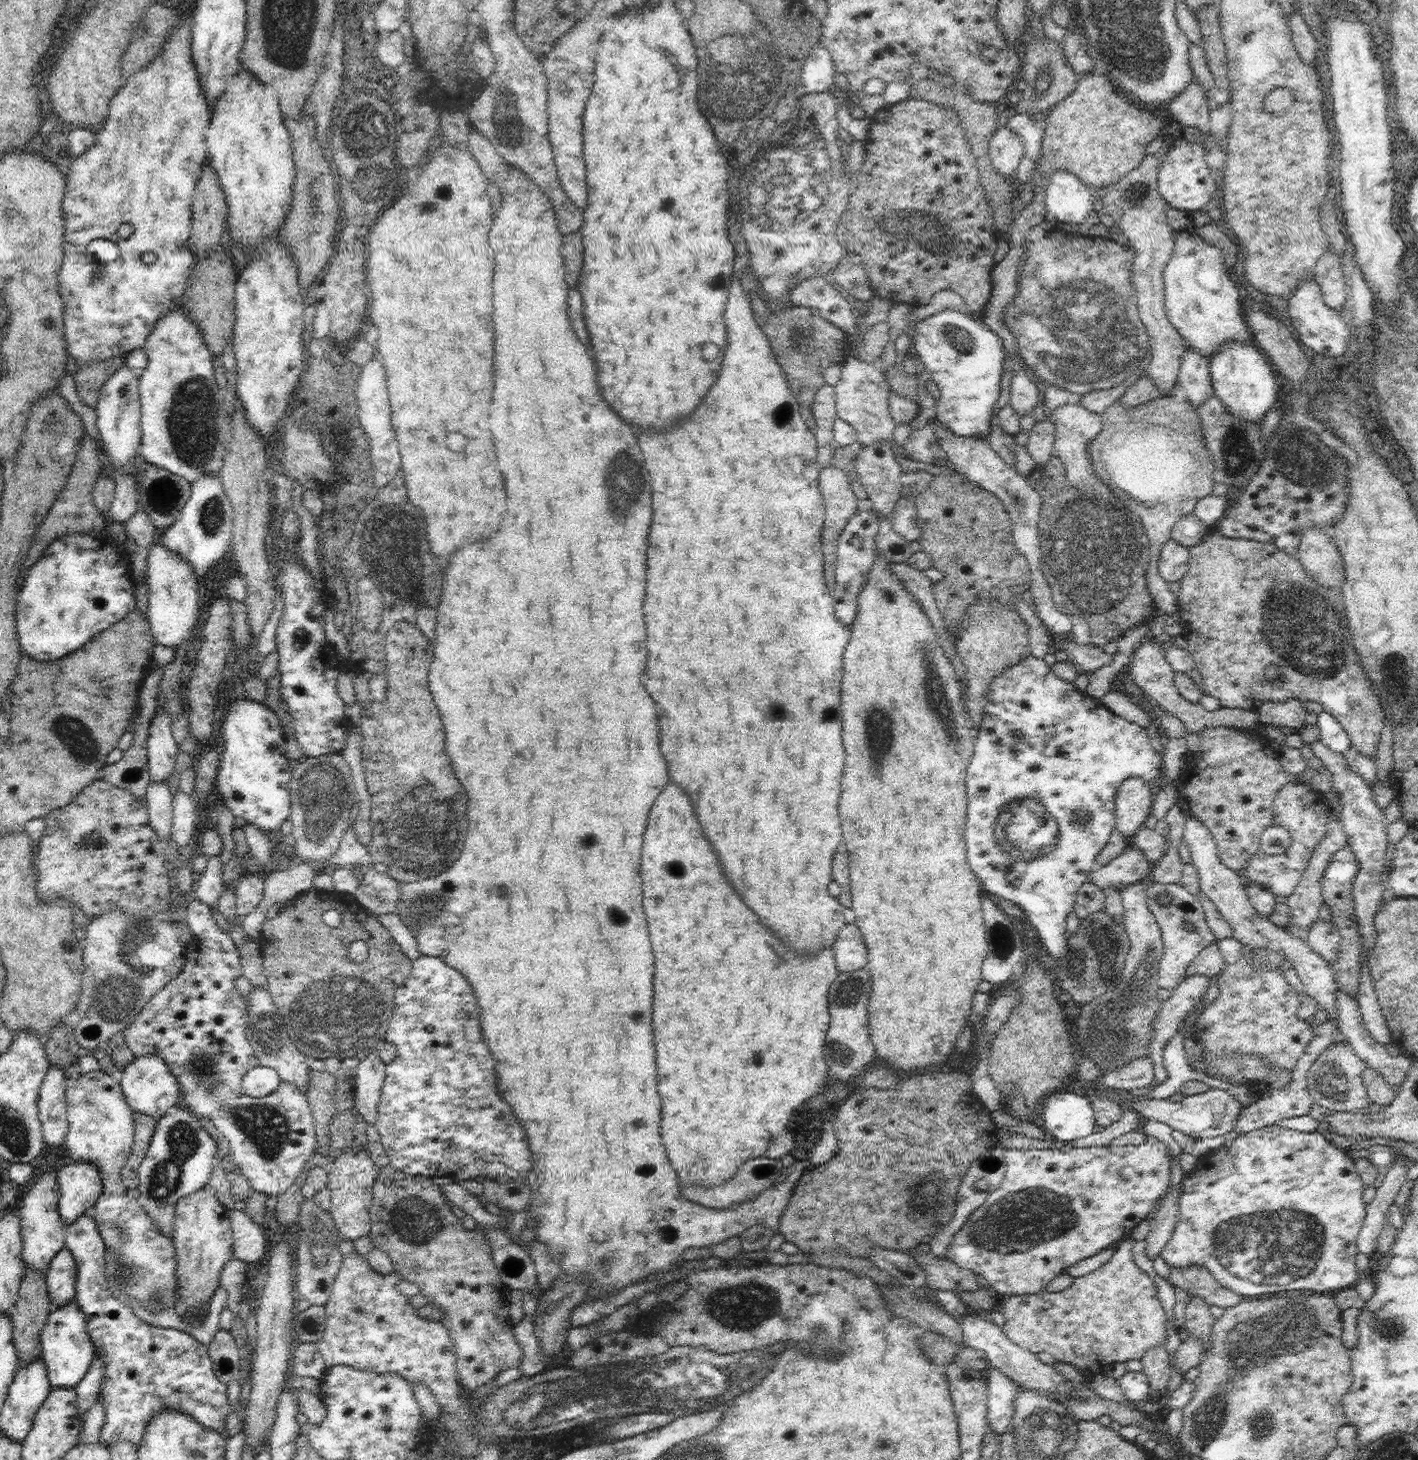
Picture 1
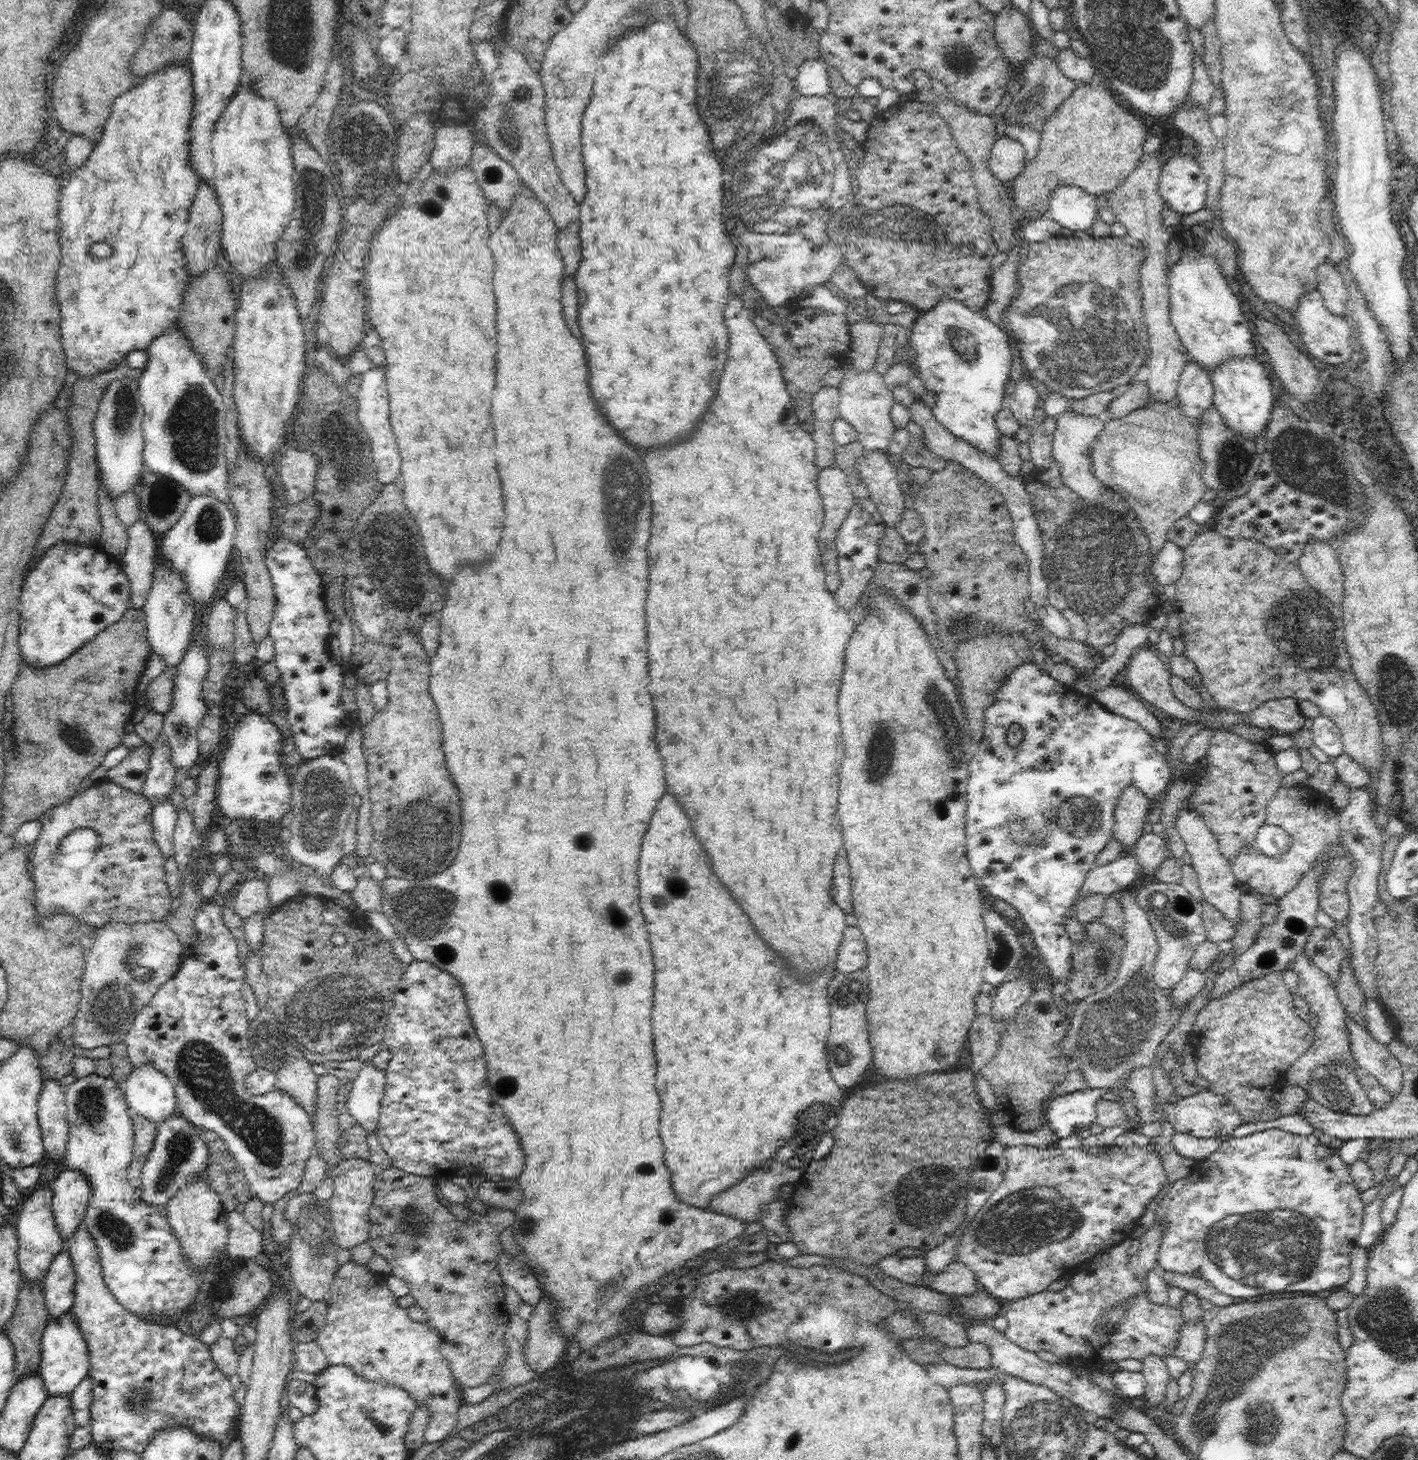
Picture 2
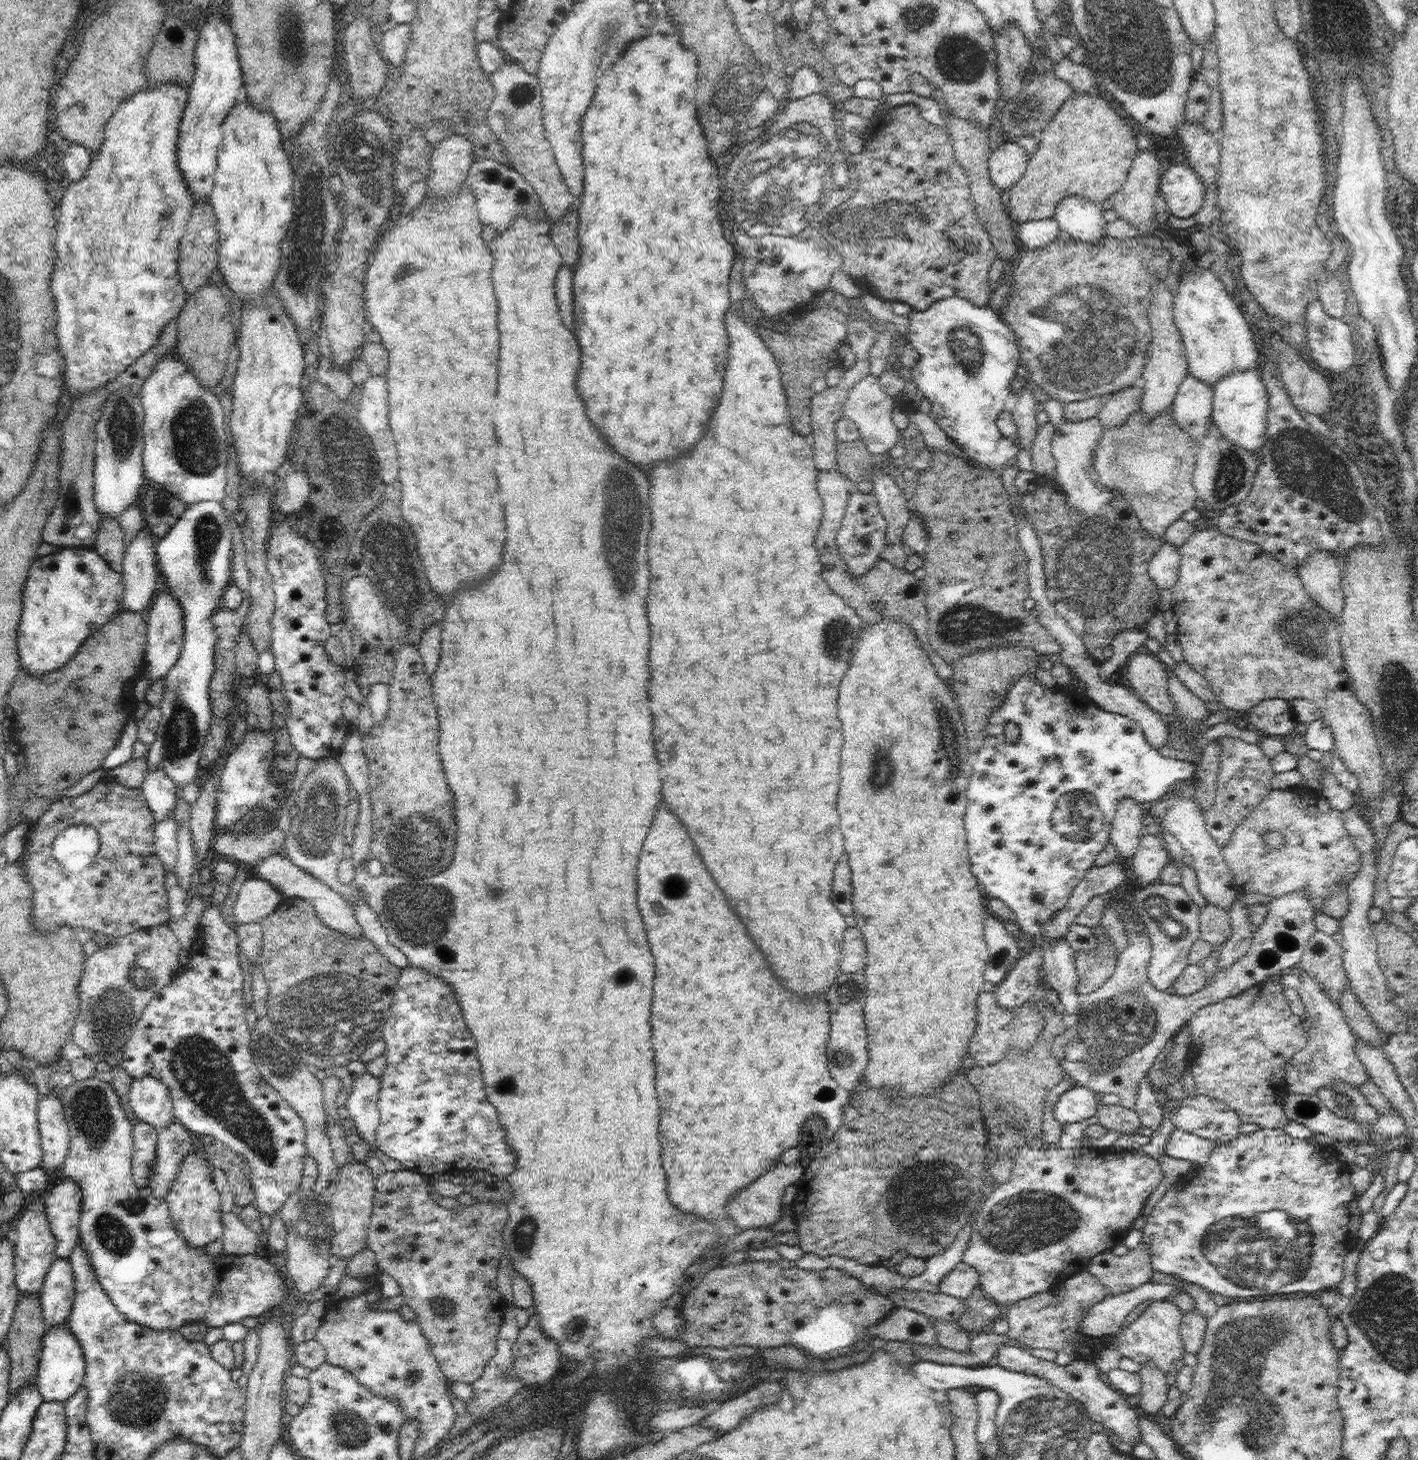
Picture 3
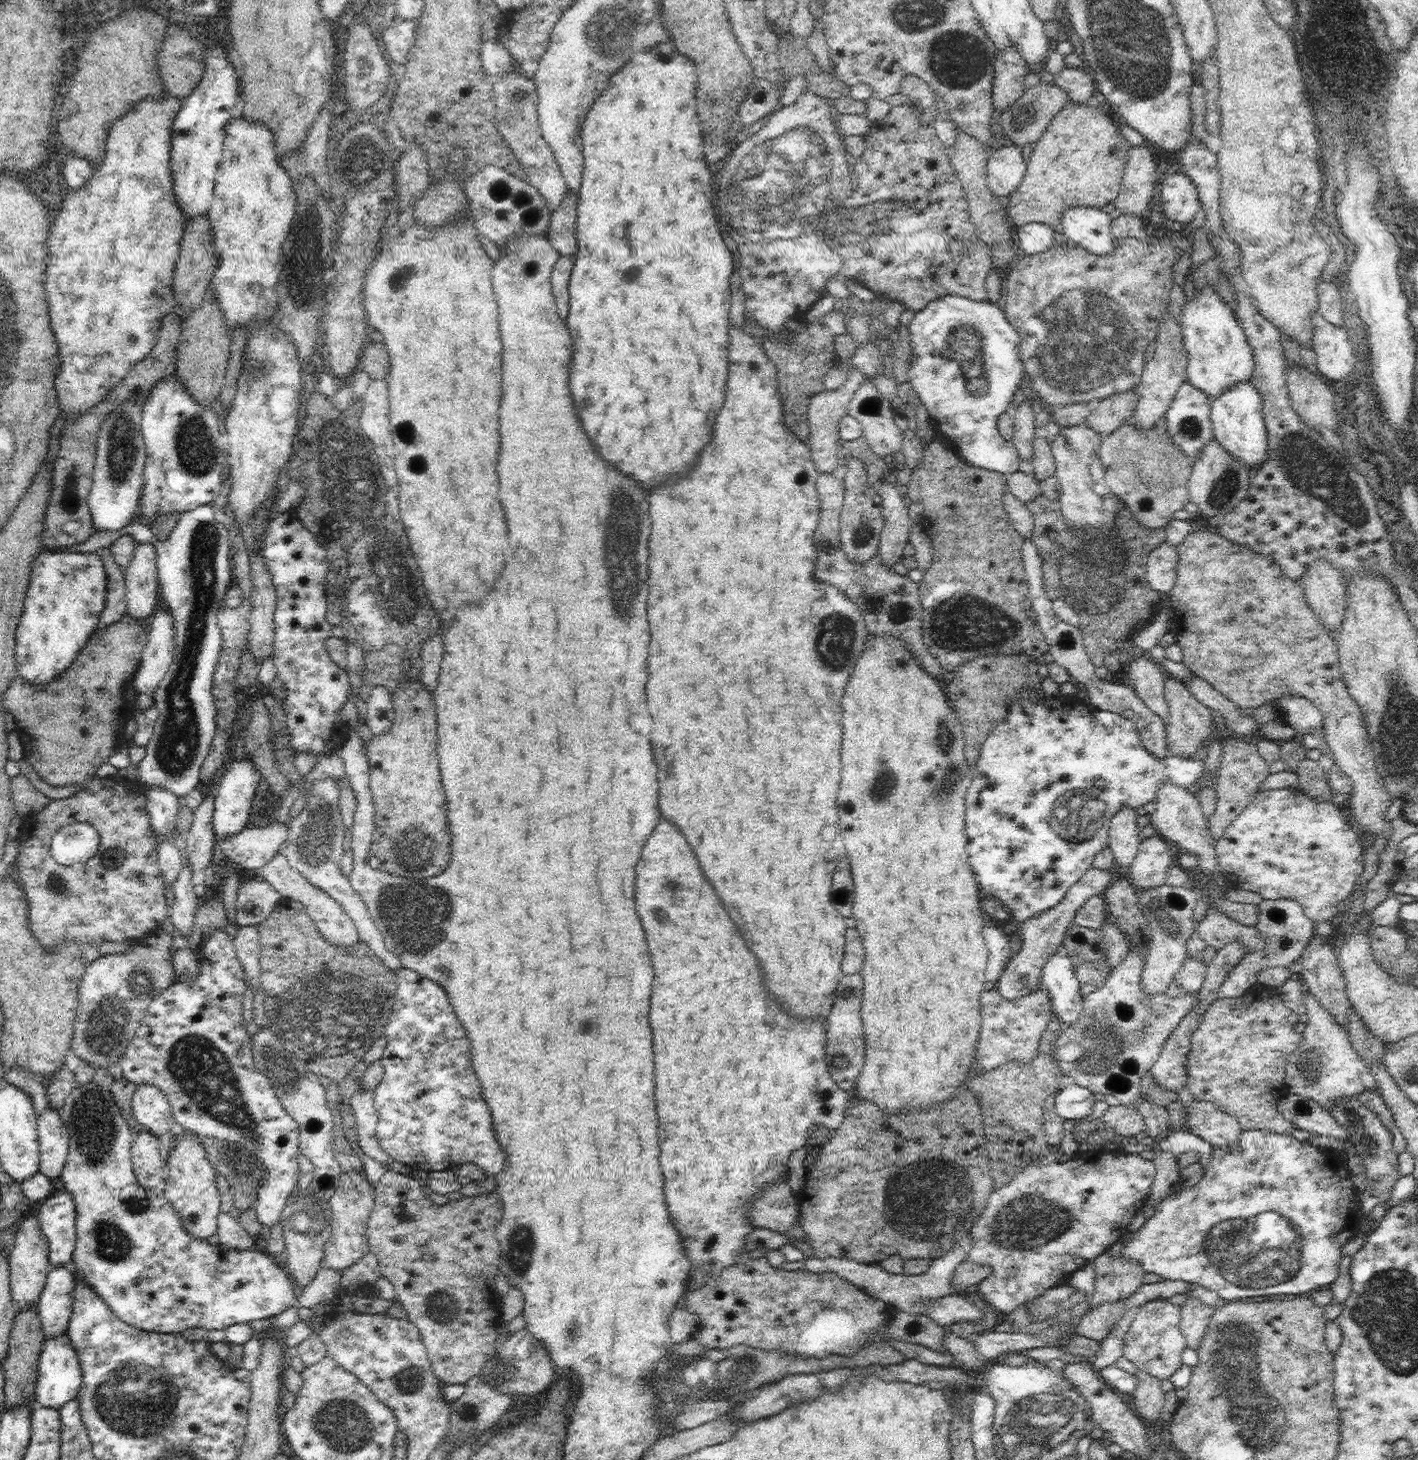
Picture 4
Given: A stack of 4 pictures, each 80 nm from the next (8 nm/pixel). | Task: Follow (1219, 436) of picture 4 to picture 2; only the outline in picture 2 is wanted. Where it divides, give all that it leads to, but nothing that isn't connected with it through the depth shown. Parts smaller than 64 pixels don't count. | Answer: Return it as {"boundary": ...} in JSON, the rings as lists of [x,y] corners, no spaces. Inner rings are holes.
{"boundary":[[[1255,356],[1233,358],[1211,373],[1213,384],[1213,406],[1221,414],[1222,420],[1236,434],[1254,438],[1267,428],[1274,406],[1277,385],[1268,378],[1268,371]]]}

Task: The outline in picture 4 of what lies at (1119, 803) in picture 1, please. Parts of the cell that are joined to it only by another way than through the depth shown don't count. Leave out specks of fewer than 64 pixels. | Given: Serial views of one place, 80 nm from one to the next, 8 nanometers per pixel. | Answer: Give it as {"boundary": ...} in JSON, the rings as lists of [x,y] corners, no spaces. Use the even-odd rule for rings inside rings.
{"boundary":[[[1125,806],[1111,818],[1107,847],[1118,865],[1131,866],[1138,854],[1141,841],[1137,815],[1136,809]]]}

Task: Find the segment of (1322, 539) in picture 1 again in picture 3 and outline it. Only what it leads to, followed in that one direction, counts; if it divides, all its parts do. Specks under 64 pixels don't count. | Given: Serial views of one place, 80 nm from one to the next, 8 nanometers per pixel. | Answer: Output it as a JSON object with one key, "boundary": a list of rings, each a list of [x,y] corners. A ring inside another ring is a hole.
{"boundary":[[[1316,551],[1299,566],[1304,590],[1330,617],[1342,617],[1345,598],[1341,585],[1342,568],[1339,557],[1330,551]]]}

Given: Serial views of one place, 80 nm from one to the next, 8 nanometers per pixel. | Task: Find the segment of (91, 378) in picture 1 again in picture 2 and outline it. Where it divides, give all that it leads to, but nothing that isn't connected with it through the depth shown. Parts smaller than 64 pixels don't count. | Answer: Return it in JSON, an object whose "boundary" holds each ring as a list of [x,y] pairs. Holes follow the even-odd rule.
{"boundary":[[[128,364],[114,366],[112,370],[105,370],[94,376],[80,376],[72,387],[73,405],[68,408],[69,427],[71,430],[72,448],[68,459],[68,476],[63,487],[61,499],[56,502],[50,518],[48,518],[40,537],[34,555],[47,551],[56,542],[64,541],[78,545],[94,546],[101,538],[101,517],[98,510],[98,486],[100,469],[98,469],[93,422],[111,382],[119,378],[131,378],[138,381],[145,367],[133,369]]]}

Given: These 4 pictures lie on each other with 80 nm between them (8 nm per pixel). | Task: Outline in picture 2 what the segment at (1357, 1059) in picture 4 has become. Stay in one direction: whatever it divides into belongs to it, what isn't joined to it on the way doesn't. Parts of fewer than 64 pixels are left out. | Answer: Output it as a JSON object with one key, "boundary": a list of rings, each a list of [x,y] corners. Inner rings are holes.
{"boundary":[[[1302,952],[1298,957],[1294,957],[1291,968],[1297,972],[1299,979],[1298,991],[1302,998],[1310,1005],[1310,1016],[1311,1014],[1316,1015],[1317,1023],[1313,1027],[1315,1030],[1313,1044],[1286,1071],[1286,1084],[1295,1084],[1298,1087],[1302,1087],[1304,1091],[1307,1091],[1308,1087],[1310,1087],[1314,1069],[1321,1066],[1321,1064],[1337,1064],[1337,1062],[1349,1064],[1349,1068],[1355,1070],[1356,1074],[1360,1076],[1363,1070],[1354,1060],[1351,1053],[1351,1040],[1348,1030],[1346,1030],[1345,1008],[1338,1000],[1338,994],[1336,993],[1335,986],[1332,985],[1332,981],[1308,959],[1306,952]]]}

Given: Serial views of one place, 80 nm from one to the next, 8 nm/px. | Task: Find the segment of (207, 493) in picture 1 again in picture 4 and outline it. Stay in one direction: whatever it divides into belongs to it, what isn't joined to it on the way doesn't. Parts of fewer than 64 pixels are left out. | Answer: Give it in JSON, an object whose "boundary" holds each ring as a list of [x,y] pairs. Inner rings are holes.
{"boundary":[[[214,504],[201,505],[194,510],[188,510],[183,512],[178,517],[178,522],[173,528],[173,532],[170,537],[164,541],[156,541],[153,543],[157,554],[157,577],[159,580],[160,588],[160,599],[161,602],[168,606],[170,613],[173,616],[173,629],[174,629],[174,658],[163,676],[163,679],[159,682],[158,688],[155,690],[154,700],[155,704],[153,708],[158,708],[159,716],[154,725],[154,732],[150,738],[146,747],[146,752],[144,758],[139,762],[138,777],[137,781],[144,784],[146,788],[151,788],[151,786],[163,786],[166,790],[171,790],[178,797],[185,797],[191,790],[194,790],[198,784],[200,784],[200,768],[202,768],[202,762],[204,758],[208,756],[214,746],[214,738],[217,734],[218,727],[216,726],[216,706],[214,705],[214,696],[212,695],[213,688],[213,676],[217,667],[217,662],[219,661],[219,654],[222,648],[222,635],[221,628],[219,627],[217,621],[218,611],[224,606],[224,600],[227,590],[234,582],[232,578],[232,560],[230,559],[230,553],[233,552],[231,541],[229,540],[229,534],[226,526],[223,523],[218,523],[214,517]]]}

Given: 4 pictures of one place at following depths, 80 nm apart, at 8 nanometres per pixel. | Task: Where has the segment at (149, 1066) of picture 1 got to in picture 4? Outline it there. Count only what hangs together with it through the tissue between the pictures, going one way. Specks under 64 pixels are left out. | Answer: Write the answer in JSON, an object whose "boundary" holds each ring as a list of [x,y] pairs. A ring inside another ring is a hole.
{"boundary":[[[137,1085],[131,1109],[134,1118],[159,1138],[177,1127],[167,1096],[154,1085]]]}

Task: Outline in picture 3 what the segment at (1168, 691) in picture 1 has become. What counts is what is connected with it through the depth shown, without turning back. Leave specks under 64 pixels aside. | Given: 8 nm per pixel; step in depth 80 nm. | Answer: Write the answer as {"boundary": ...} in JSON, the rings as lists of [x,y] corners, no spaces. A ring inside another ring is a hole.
{"boundary":[[[1134,653],[1126,662],[1131,690],[1162,716],[1175,716],[1175,706],[1167,687],[1170,675],[1168,667],[1154,654]]]}

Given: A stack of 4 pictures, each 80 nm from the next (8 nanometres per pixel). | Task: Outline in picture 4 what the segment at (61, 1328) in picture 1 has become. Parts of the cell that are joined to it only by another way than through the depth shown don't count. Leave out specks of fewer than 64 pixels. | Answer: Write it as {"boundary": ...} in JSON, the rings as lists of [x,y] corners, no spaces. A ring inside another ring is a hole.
{"boundary":[[[67,1334],[56,1338],[46,1338],[40,1353],[37,1370],[35,1400],[42,1406],[59,1410],[67,1402],[76,1399],[83,1381],[82,1369]]]}

